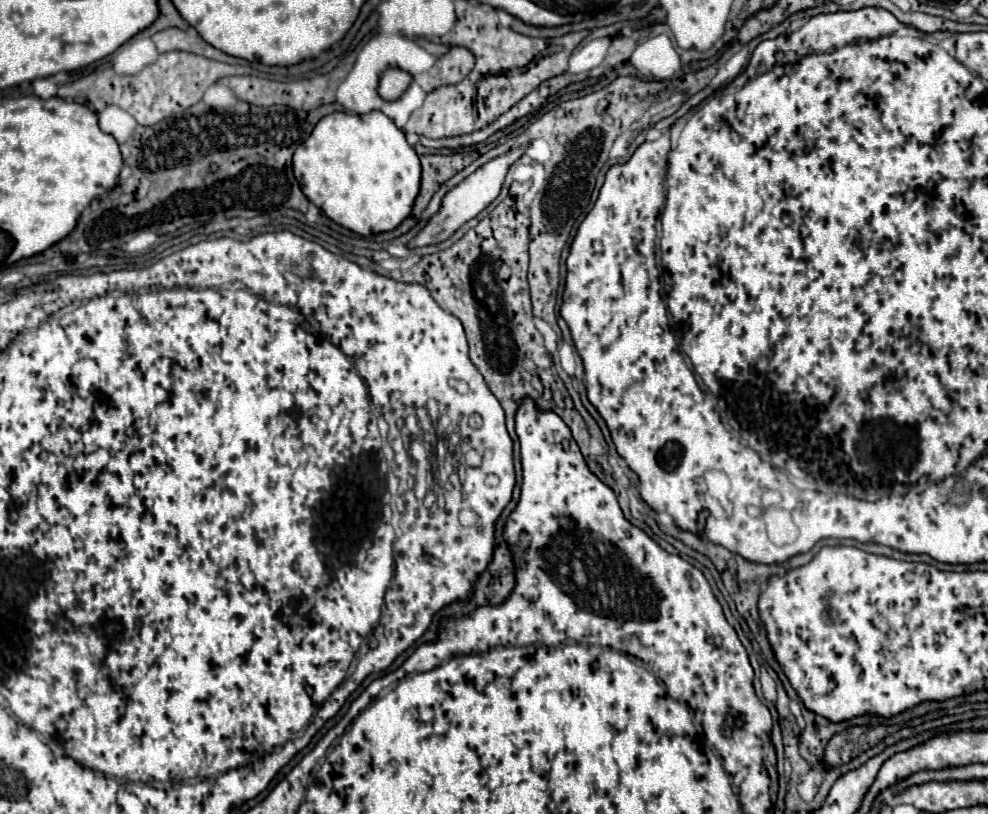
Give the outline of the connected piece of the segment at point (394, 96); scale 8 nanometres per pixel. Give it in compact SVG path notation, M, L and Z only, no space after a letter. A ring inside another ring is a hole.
M388 68L382 78L380 78L380 86L378 86L378 94L384 98L384 100L398 100L406 88L410 86L412 82L412 76L404 70L398 70L398 68Z

